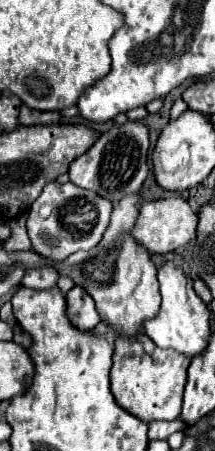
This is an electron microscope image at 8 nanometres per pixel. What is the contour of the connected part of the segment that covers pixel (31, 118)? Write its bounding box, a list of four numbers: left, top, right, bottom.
[19,104,61,126]

